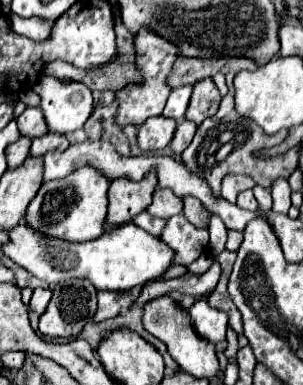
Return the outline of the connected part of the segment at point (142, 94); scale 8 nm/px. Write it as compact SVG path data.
M142 27L134 35L134 49L136 49L136 69L142 75L142 83L128 83L126 87L114 91L114 97L118 101L118 111L116 111L114 123L118 127L126 127L126 125L140 127L148 117L162 115L166 99L172 91L172 87L168 85L168 75L170 75L172 65L178 59L178 51L180 51L178 45L170 43L168 39L164 39L150 27Z

